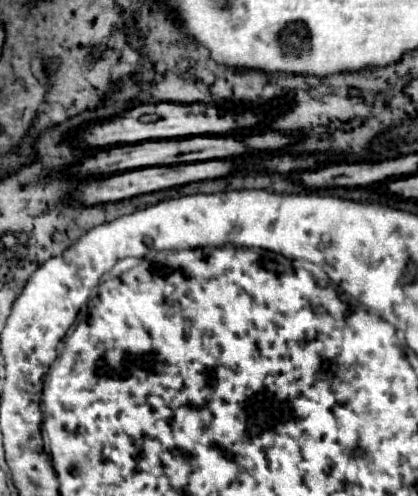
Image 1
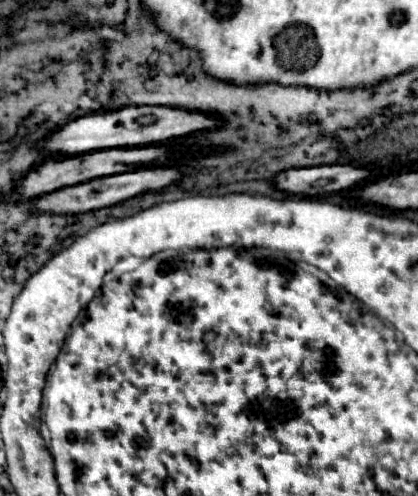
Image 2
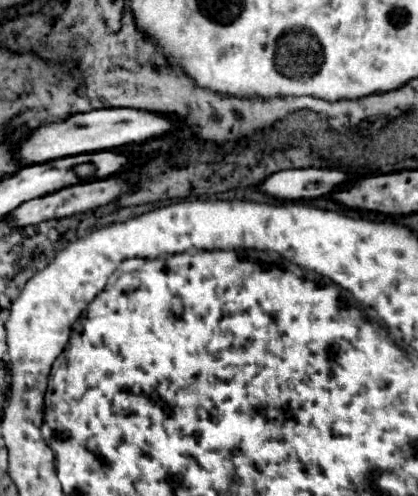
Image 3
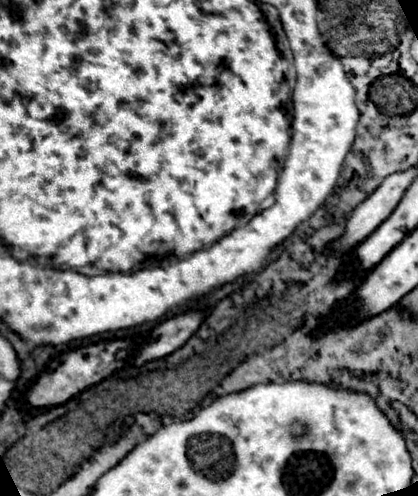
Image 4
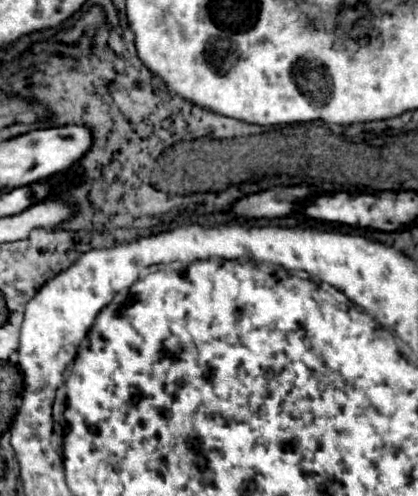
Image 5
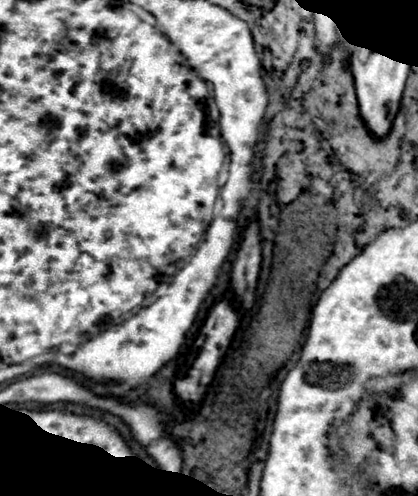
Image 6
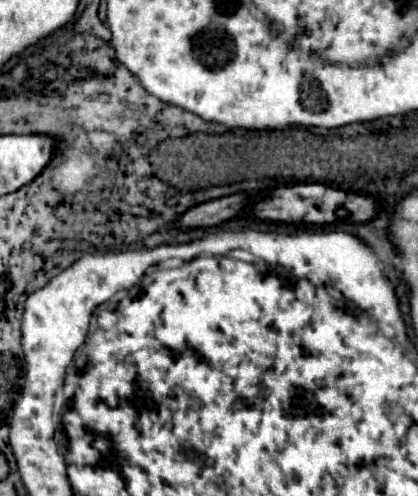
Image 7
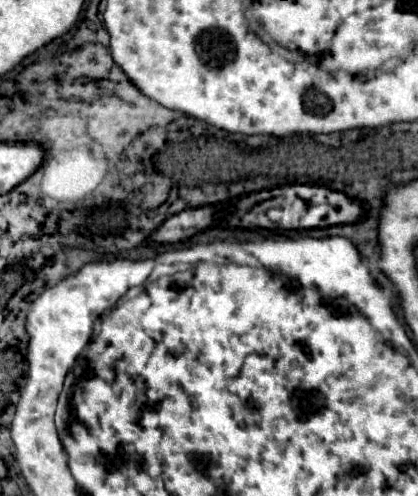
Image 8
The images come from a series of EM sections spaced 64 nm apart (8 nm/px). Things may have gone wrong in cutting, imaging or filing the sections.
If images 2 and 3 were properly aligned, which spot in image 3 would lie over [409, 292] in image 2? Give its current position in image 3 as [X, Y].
[409, 292]

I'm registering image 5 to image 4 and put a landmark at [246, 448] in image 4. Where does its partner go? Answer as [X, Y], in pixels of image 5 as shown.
[276, 61]

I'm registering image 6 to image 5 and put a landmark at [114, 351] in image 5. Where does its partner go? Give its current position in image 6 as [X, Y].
[170, 85]

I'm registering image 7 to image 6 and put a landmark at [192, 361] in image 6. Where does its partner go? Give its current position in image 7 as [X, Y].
[351, 212]

